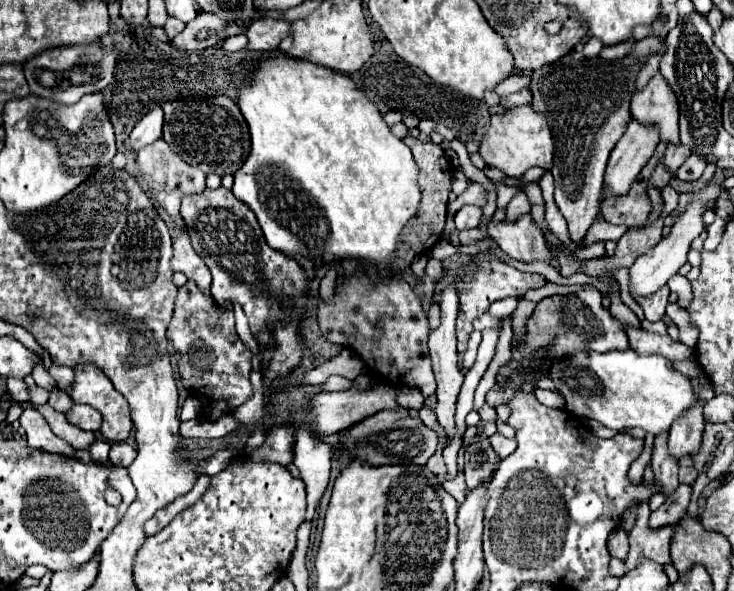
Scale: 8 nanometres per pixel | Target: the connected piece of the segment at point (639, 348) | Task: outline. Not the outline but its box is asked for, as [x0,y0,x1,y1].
[626,327,694,361]

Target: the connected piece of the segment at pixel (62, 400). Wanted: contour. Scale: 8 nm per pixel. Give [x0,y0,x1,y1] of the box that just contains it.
[48,389,74,413]

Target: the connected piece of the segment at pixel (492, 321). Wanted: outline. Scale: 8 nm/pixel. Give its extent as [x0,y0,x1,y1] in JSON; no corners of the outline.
[474,315,502,331]

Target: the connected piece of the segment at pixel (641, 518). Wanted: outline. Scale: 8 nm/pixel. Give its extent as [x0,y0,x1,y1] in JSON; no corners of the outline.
[625,501,674,573]

